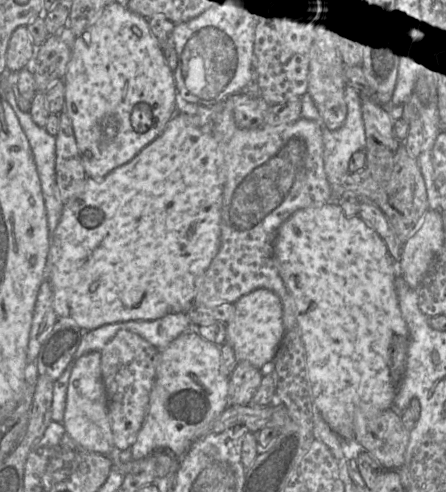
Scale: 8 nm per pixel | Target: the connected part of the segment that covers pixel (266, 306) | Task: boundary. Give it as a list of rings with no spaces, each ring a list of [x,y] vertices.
[[[264,288],[243,295],[234,304],[233,318],[226,324],[226,342],[233,348],[237,361],[248,361],[262,370],[270,366],[286,333],[280,298]]]

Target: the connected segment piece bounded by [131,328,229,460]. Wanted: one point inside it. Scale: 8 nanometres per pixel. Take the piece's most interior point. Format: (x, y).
(190, 392)

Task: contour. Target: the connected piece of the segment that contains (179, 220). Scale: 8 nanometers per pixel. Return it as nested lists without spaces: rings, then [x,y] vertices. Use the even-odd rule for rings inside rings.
[[[175,113],[163,132],[144,147],[131,161],[117,167],[101,179],[87,177],[80,190],[64,203],[60,221],[50,235],[50,248],[46,261],[53,289],[53,308],[59,318],[73,319],[83,331],[106,324],[136,321],[153,321],[171,313],[185,312],[193,306],[201,277],[220,245],[220,210],[224,184],[224,165],[213,133],[199,128],[196,120],[186,113]]]

